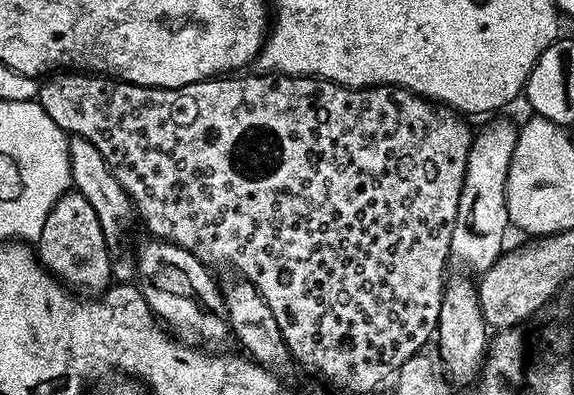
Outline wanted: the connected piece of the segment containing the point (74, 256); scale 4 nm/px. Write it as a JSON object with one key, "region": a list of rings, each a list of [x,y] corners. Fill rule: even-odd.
{"region":[[[77,191],[60,195],[54,209],[50,209],[46,217],[46,225],[42,225],[42,233],[38,240],[38,258],[51,275],[56,276],[65,287],[76,293],[103,293],[113,282],[113,256],[106,245],[102,225],[98,225],[98,213],[94,213],[93,206]]]}

